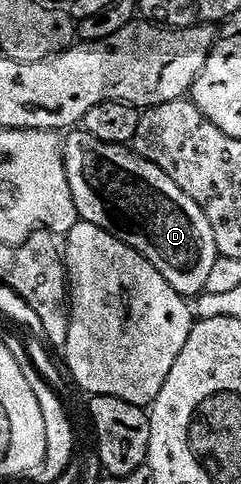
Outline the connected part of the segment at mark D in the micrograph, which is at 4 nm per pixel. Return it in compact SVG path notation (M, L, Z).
M74 129L70 136L60 143L62 148L62 164L64 173L68 177L68 189L72 193L72 201L78 210L78 218L83 223L91 223L108 233L112 233L120 241L124 241L132 249L136 249L147 259L153 267L180 293L183 297L197 297L206 290L208 273L212 269L212 261L218 259L216 237L212 233L212 225L208 225L208 217L152 161L140 157L129 146L120 143L105 143L98 140L83 129Z

